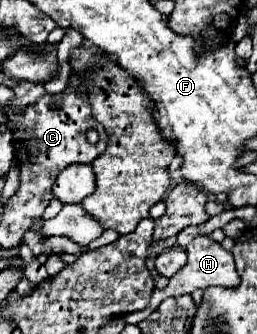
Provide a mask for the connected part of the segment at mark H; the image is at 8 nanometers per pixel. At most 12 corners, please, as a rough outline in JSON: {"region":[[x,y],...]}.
{"region":[[208,236],[188,246],[188,262],[162,298],[196,288],[238,286],[234,258]]}

